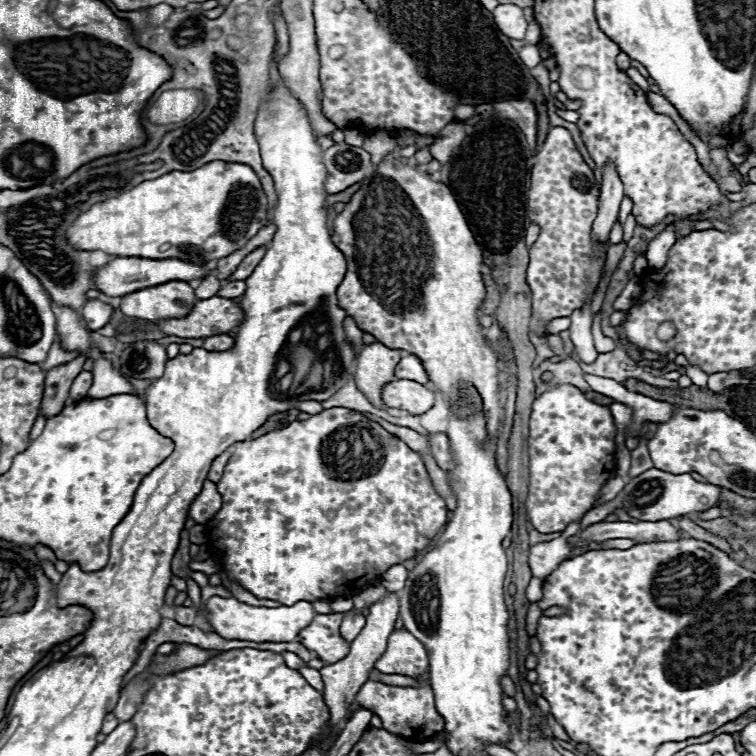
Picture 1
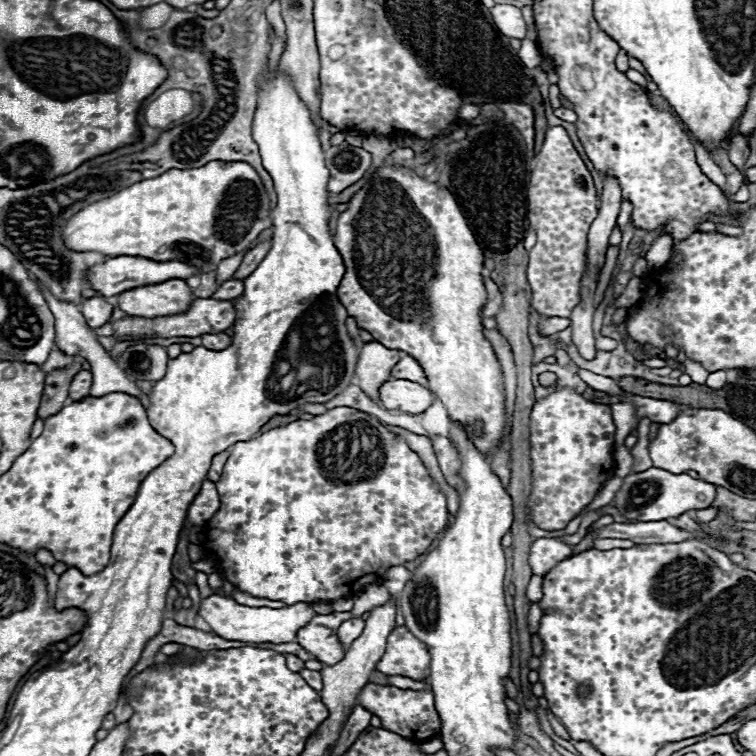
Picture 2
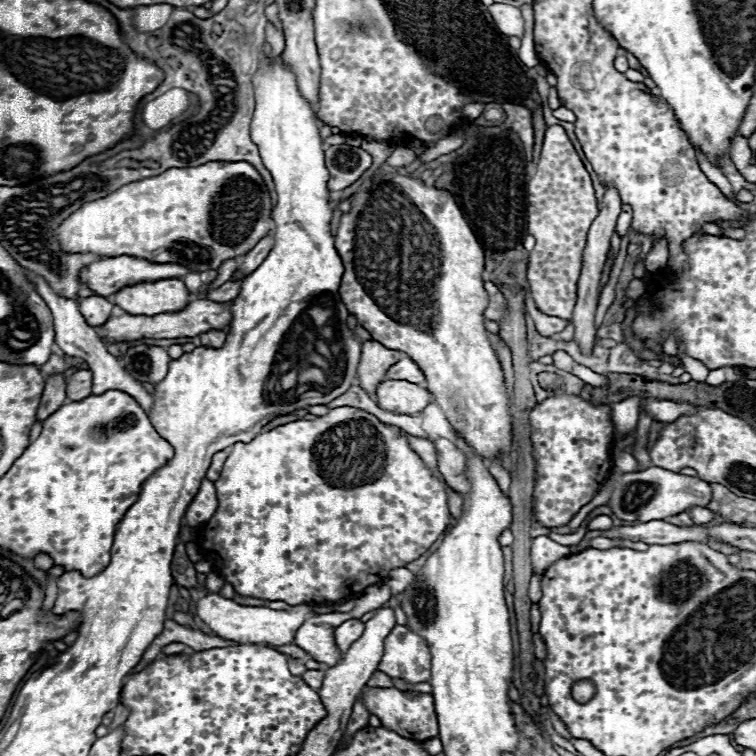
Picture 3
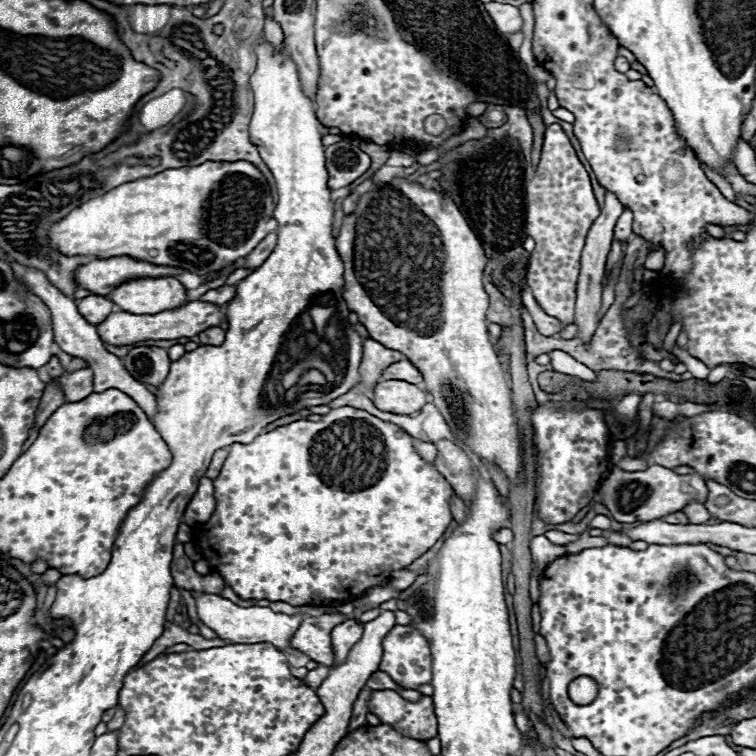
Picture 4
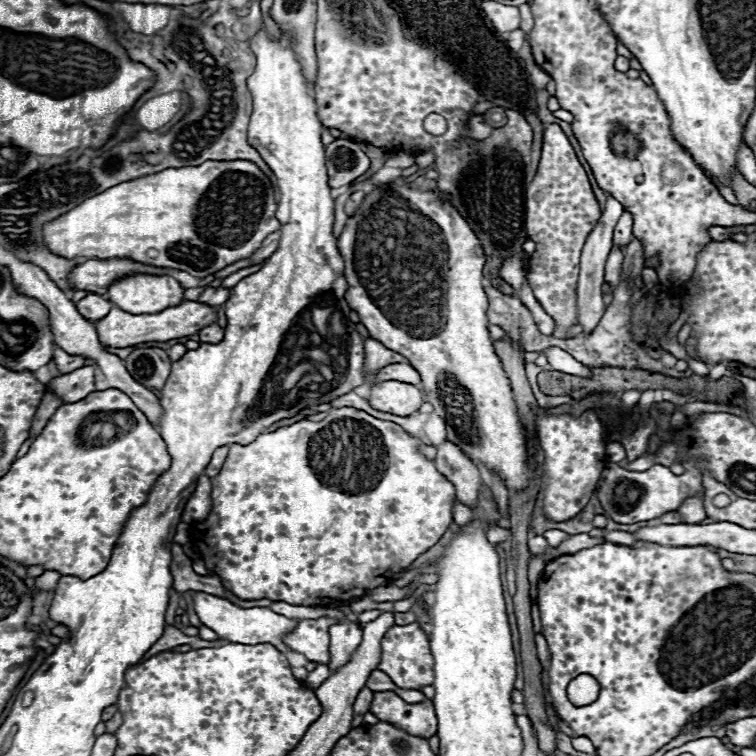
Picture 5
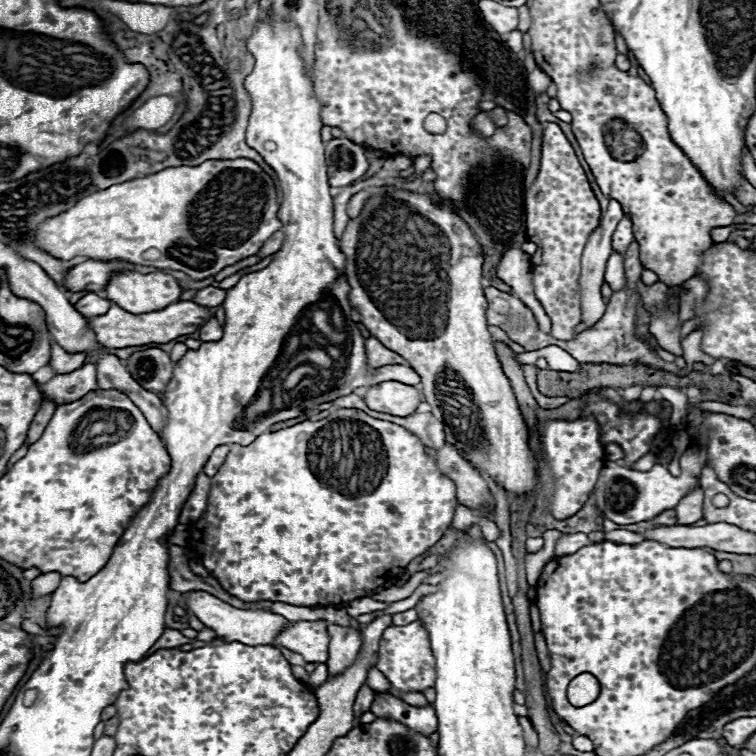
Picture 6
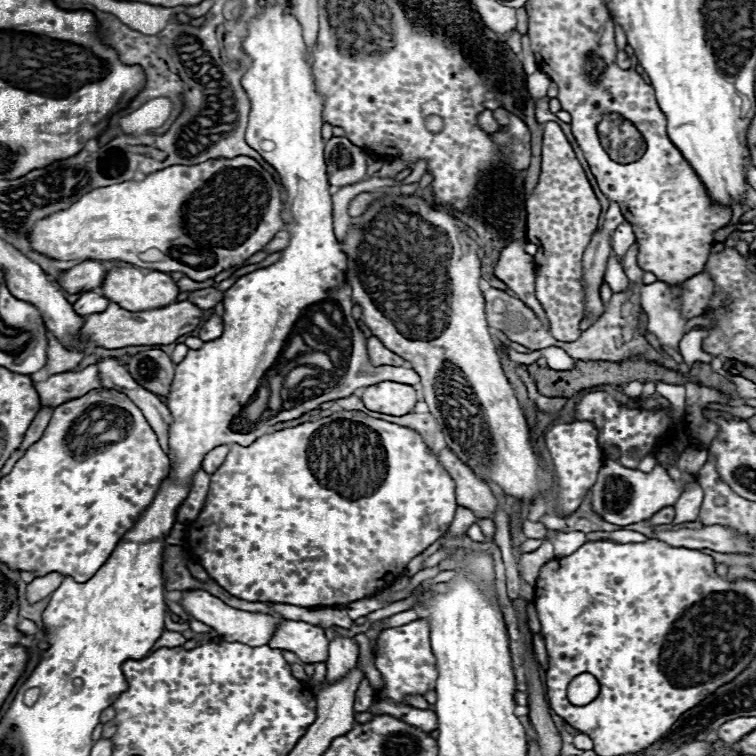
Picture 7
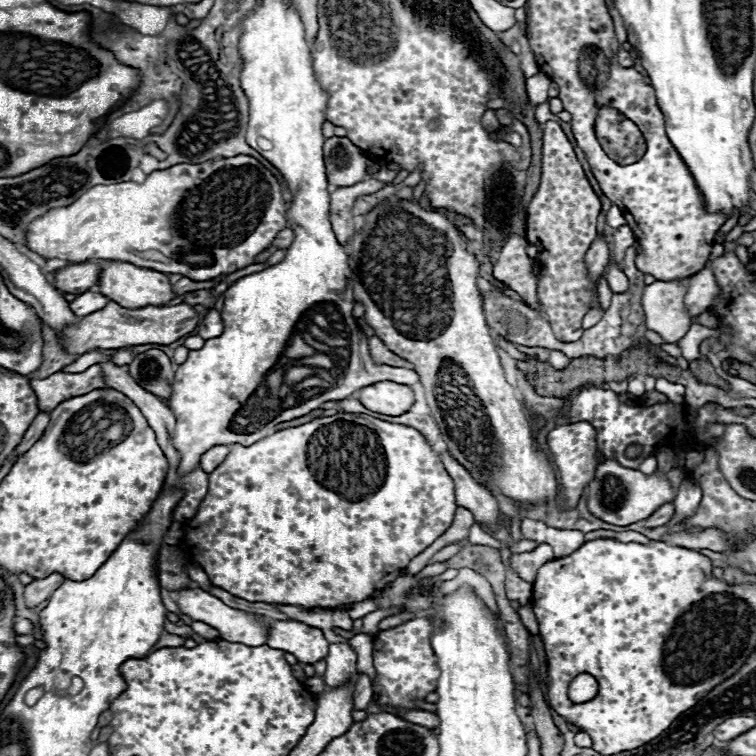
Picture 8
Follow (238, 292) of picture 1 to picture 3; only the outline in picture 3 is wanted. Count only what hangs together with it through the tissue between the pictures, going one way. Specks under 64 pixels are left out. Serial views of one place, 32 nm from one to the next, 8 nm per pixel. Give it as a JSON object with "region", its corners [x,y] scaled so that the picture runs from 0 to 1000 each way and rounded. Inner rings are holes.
{"region":[[[299,373],[296,378],[291,378],[291,381],[286,381],[286,384],[278,384],[270,394],[286,397],[286,399],[296,402],[296,399],[310,397],[310,394],[315,392],[315,386],[317,386],[317,373]]]}

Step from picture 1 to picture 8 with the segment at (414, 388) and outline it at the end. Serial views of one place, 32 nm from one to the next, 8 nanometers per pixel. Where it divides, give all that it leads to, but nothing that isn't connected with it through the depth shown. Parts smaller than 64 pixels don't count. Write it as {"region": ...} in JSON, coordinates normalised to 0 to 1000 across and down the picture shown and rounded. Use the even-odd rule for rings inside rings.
{"region":[[[497,505],[474,519],[474,529],[492,545],[529,550],[548,534],[548,521],[540,511],[524,505]]]}

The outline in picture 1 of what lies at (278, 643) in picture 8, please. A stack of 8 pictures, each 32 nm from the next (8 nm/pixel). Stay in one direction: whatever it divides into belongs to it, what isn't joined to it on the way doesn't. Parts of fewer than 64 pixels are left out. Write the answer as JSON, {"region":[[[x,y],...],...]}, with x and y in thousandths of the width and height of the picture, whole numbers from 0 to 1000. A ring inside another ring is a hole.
{"region":[[[421,812],[397,836],[397,849],[431,878],[442,878],[460,865],[460,852],[450,847],[452,817],[455,812]]]}

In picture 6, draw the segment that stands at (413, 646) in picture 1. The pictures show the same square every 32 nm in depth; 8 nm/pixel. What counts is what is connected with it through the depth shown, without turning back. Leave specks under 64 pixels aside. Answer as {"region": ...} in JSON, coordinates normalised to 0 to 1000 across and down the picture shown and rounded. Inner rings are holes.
{"region":[[[556,820],[542,823],[537,828],[516,828],[508,833],[505,847],[503,847],[497,884],[516,902],[513,918],[529,923],[532,915],[561,915],[563,910],[571,910],[574,899],[577,899],[574,878],[577,878],[577,873],[569,860],[566,833],[561,831],[561,825]]]}

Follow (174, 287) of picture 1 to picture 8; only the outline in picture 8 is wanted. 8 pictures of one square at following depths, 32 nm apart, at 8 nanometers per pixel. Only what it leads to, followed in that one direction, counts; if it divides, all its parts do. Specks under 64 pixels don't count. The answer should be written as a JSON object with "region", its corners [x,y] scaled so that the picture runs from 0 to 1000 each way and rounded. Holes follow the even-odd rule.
{"region":[[[138,344],[135,347],[130,384],[132,384],[132,389],[143,392],[146,397],[164,402],[164,407],[190,407],[190,402],[220,402],[230,394],[228,376],[222,373],[220,362],[214,362],[209,357],[177,352],[172,347],[156,347],[156,344]]]}

